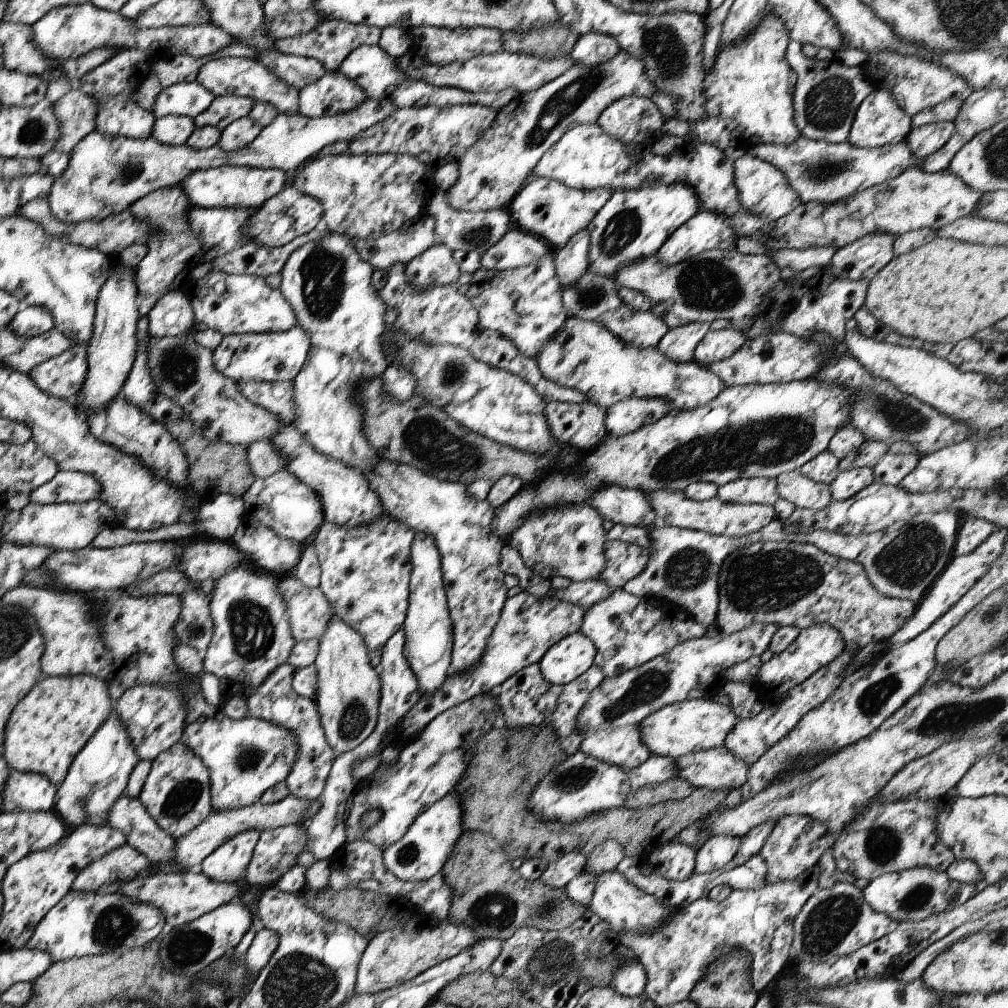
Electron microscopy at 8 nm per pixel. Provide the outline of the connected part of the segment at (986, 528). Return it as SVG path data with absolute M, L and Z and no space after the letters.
M968 517L960 528L955 542L954 557L971 553L980 546L996 529L989 520Z

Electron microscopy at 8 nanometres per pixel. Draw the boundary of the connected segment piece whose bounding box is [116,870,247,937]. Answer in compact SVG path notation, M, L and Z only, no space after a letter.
M192 870L184 873L154 873L146 878L132 879L122 883L119 892L116 893L138 904L153 905L154 908L161 910L165 914L165 923L160 934L160 937L163 937L175 926L192 922L199 916L236 899L239 890L245 885L245 878L238 883L219 883L210 880L210 877L198 870Z

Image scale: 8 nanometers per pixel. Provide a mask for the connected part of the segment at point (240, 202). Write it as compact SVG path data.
M228 164L194 171L180 184L193 207L205 209L259 209L266 201L276 196L287 186L288 173L282 169L261 169L256 167L233 167Z

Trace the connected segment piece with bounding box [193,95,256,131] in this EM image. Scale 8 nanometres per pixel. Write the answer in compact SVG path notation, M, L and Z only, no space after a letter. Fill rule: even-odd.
M222 95L214 97L212 104L204 112L193 118L195 128L213 126L219 131L242 117L248 117L254 99L236 95Z

